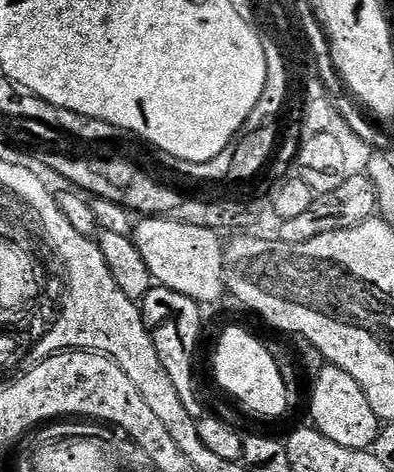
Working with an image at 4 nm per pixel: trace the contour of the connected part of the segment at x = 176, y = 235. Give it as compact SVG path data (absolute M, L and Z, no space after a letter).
M145 217L134 226L131 238L139 253L143 253L143 261L147 261L154 284L183 293L183 297L191 297L198 305L213 303L226 294L225 247L218 232L180 223L176 217Z

